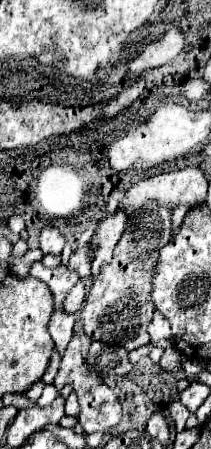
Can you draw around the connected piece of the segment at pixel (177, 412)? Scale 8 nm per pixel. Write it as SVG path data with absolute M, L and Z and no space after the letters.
M172 401L170 403L170 417L174 419L176 431L184 431L184 425L186 425L186 419L190 417L190 411L180 401Z

